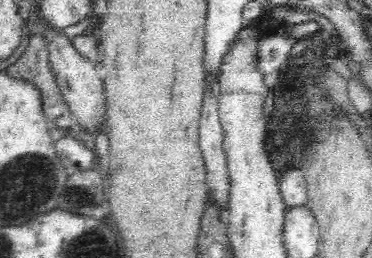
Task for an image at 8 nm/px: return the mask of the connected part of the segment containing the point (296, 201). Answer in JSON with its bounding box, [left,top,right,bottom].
[279,169,308,214]

